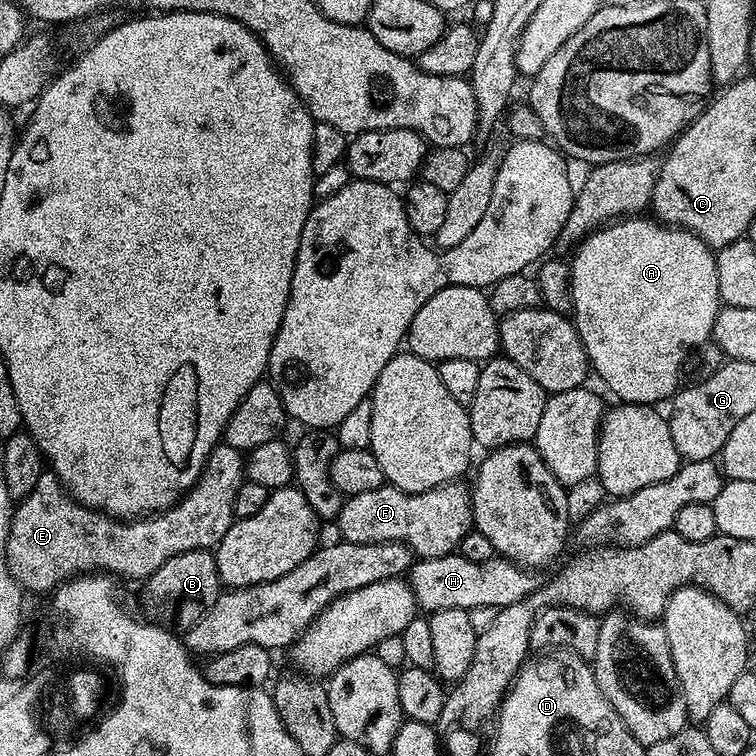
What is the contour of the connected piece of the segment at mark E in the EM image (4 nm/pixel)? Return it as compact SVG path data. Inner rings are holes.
M221 442L208 455L202 474L196 479L194 487L186 495L180 497L180 501L174 507L151 516L122 521L114 516L105 516L95 508L85 508L65 492L53 472L45 470L38 478L37 484L34 485L34 490L30 490L30 494L26 494L23 500L15 505L12 513L12 521L6 538L8 573L28 594L32 592L51 593L65 580L70 580L77 574L107 574L121 581L143 582L150 574L154 574L154 570L158 570L158 566L162 566L162 562L170 562L174 554L186 554L186 550L215 549L226 534L226 530L230 530L230 526L234 523L234 497L238 494L245 479L245 453Z

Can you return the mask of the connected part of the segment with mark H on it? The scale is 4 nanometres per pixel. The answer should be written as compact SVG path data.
M455 552L446 556L415 561L408 571L408 581L421 613L431 614L438 610L494 606L497 610L522 602L536 591L542 578L539 573L528 571L504 557L493 556L486 562L471 560Z

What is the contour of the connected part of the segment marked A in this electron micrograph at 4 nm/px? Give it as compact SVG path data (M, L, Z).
M621 218L613 223L605 224L604 227L589 232L579 244L575 245L570 256L572 270L572 311L574 323L578 334L582 338L582 346L588 355L588 362L593 373L600 375L600 380L613 392L620 402L629 404L659 405L659 400L667 401L677 391L681 383L680 371L684 368L684 359L688 351L699 349L701 344L709 343L712 335L712 327L716 321L716 315L722 307L718 294L718 270L716 269L716 252L709 248L704 241L699 240L693 232L685 228L669 226L655 218Z

